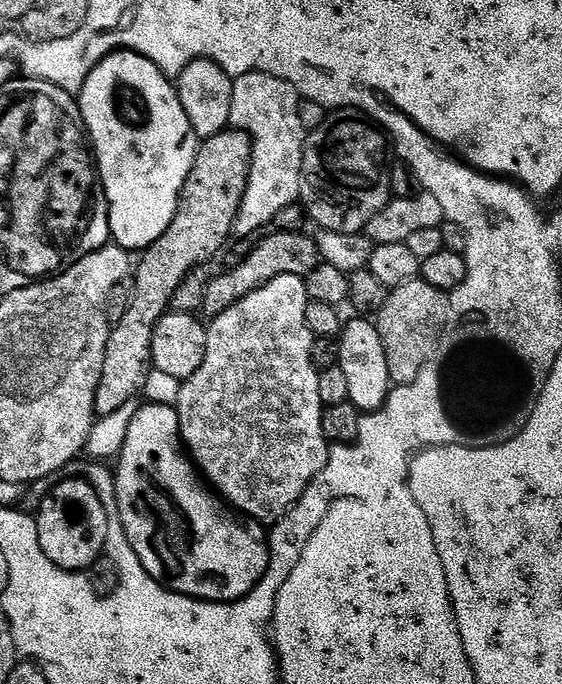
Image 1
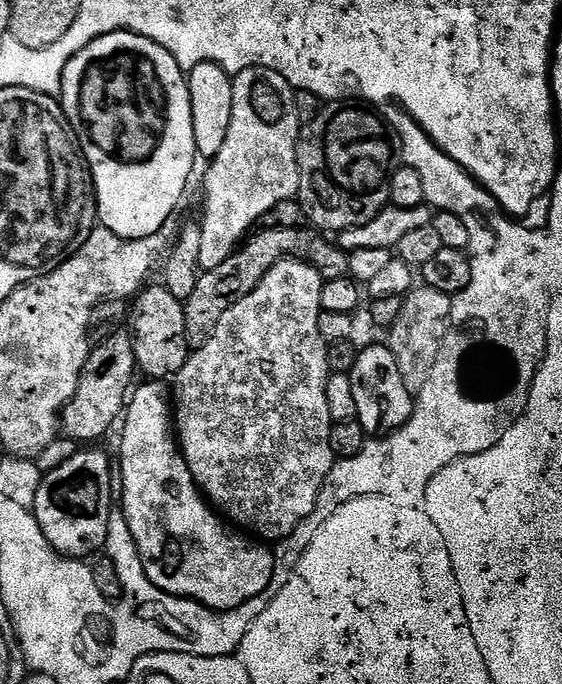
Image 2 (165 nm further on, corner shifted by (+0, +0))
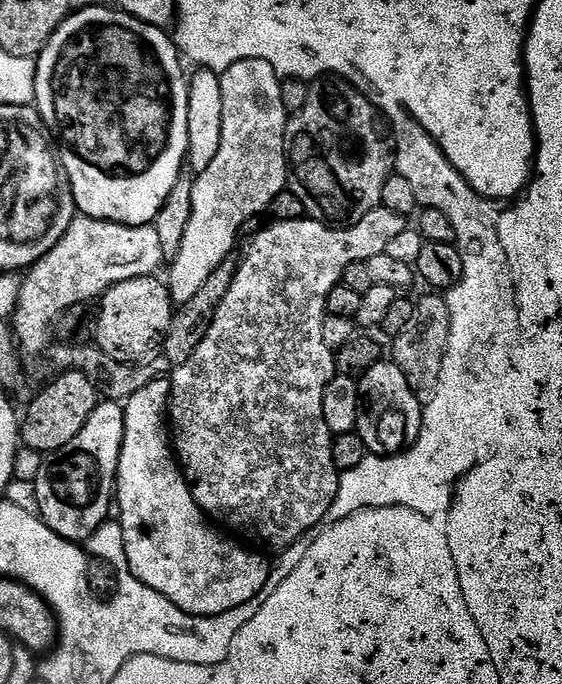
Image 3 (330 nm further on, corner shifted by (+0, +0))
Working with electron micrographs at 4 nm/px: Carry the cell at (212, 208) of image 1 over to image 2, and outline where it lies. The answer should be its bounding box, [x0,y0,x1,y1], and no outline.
[60,330,137,442]

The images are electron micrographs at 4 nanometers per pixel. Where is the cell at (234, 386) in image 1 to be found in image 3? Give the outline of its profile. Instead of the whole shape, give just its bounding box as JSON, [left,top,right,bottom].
[170,174,418,553]

